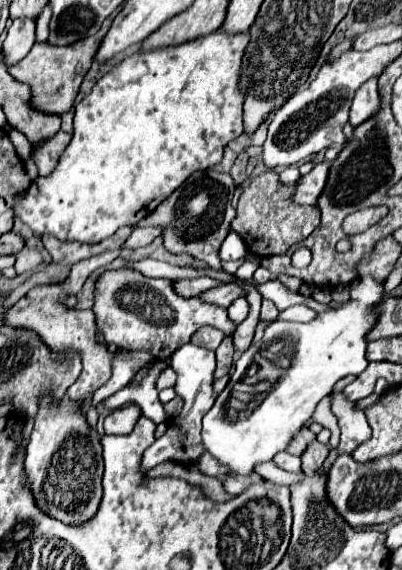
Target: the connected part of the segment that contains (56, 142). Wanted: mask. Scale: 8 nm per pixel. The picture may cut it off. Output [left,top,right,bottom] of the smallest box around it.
[34,131,72,177]

